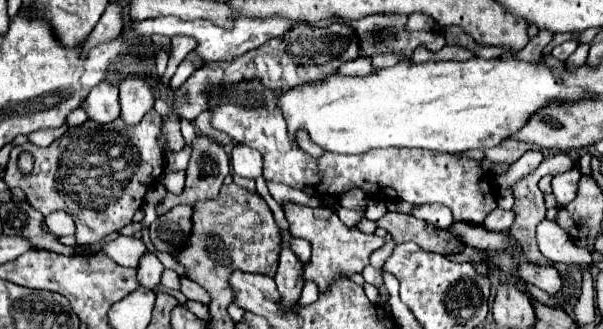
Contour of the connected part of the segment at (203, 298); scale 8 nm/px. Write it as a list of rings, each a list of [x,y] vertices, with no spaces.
[[[181,278],[181,292],[187,296],[187,300],[195,300],[195,302],[201,302],[201,304],[209,304],[211,302],[211,296],[205,288],[201,288],[197,282],[193,280],[187,280],[187,278]]]

